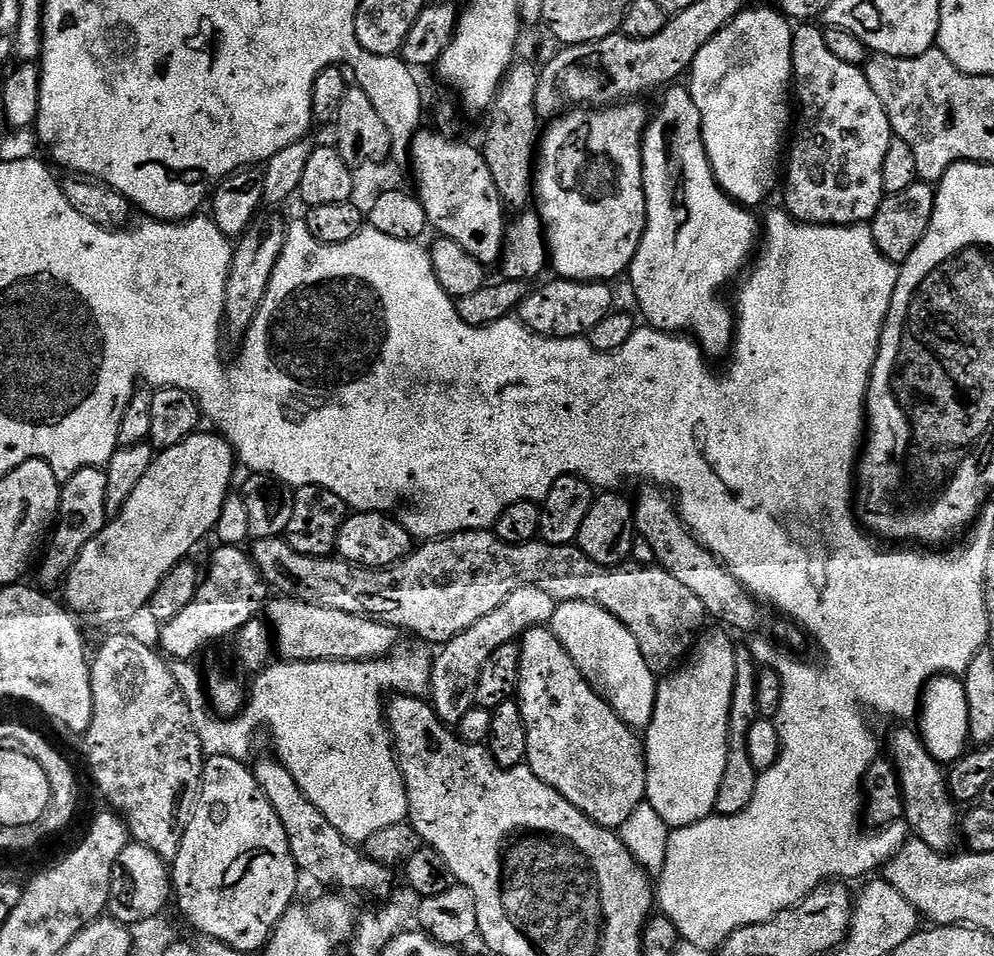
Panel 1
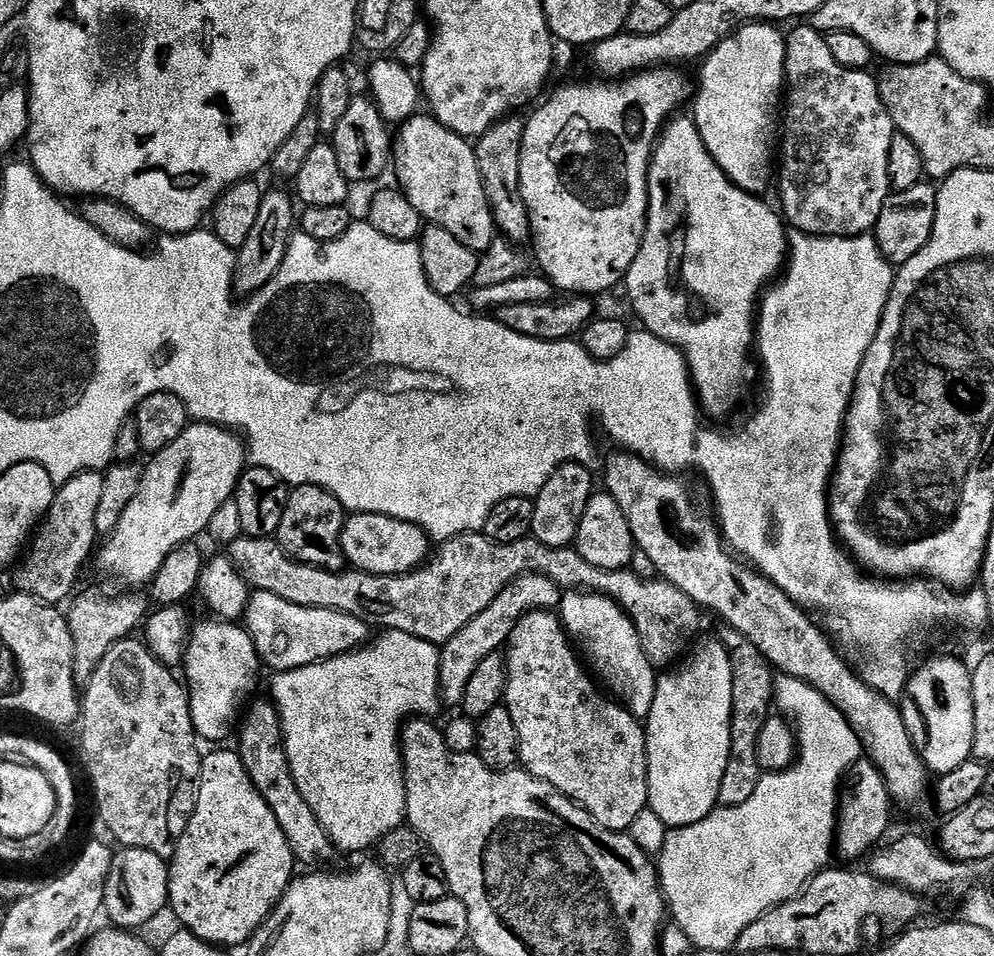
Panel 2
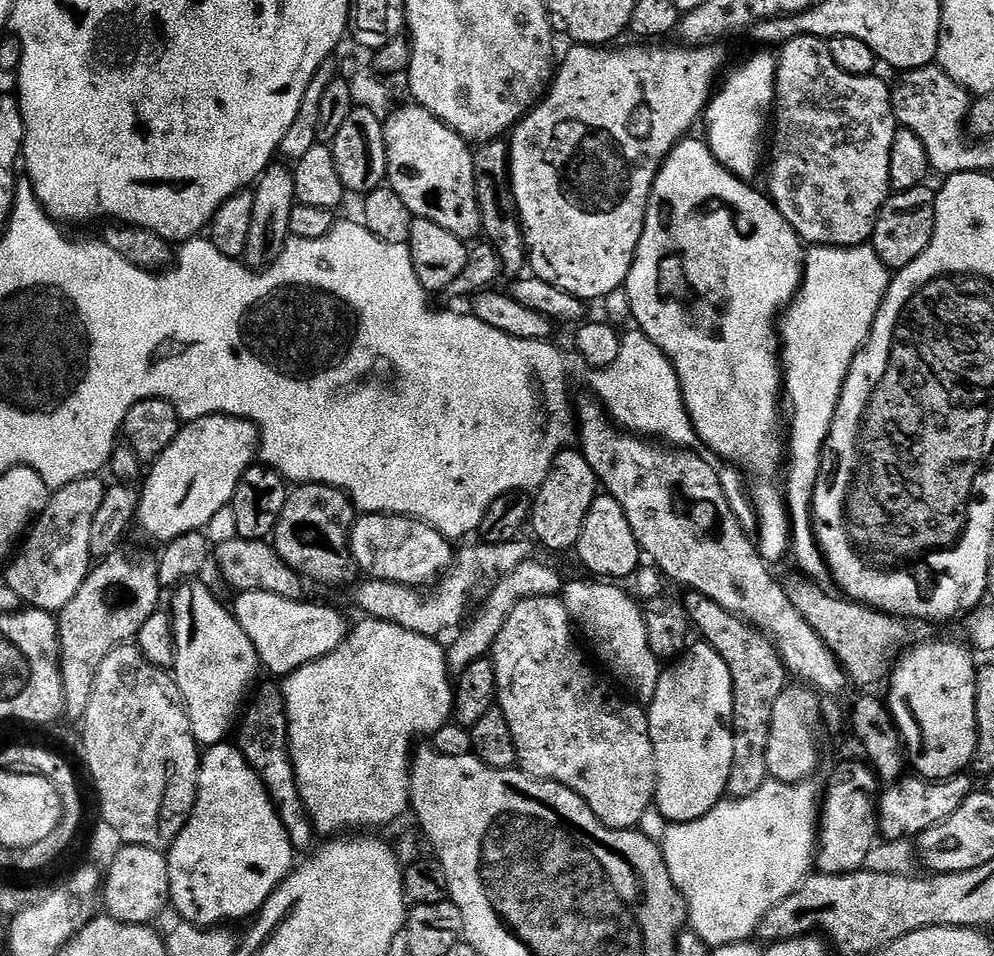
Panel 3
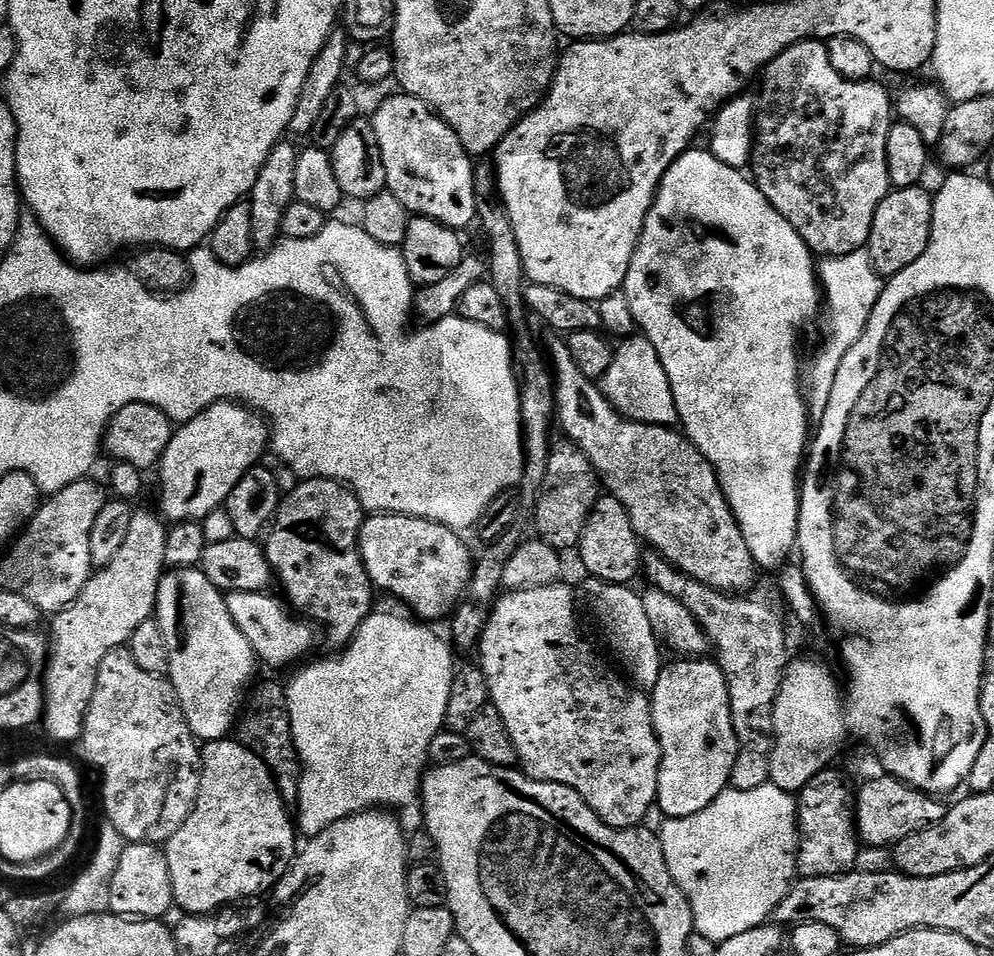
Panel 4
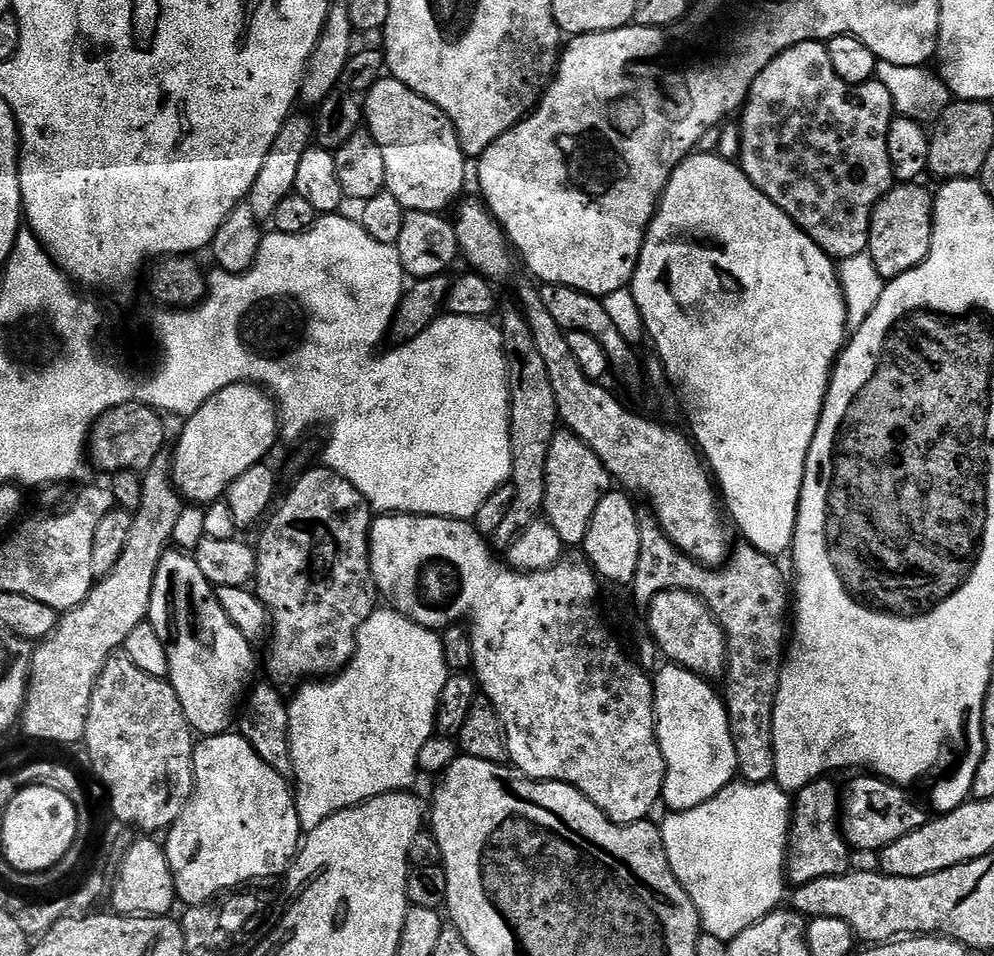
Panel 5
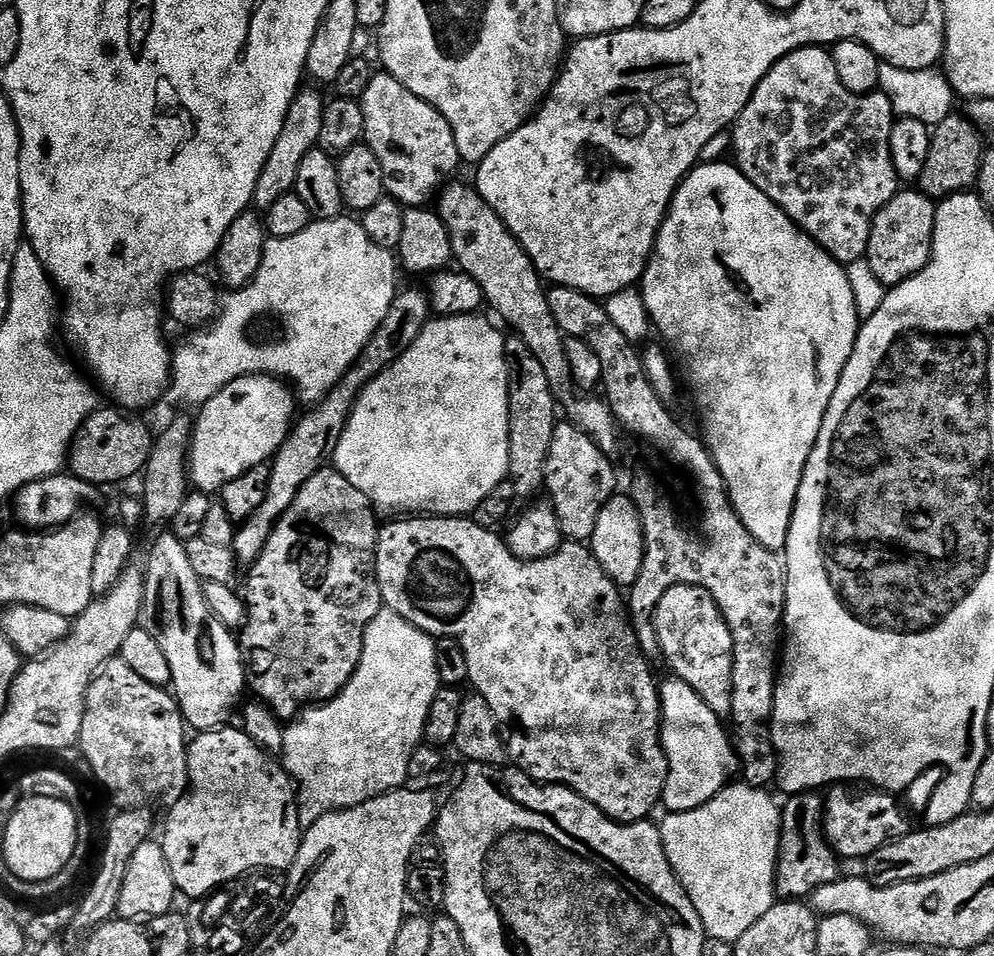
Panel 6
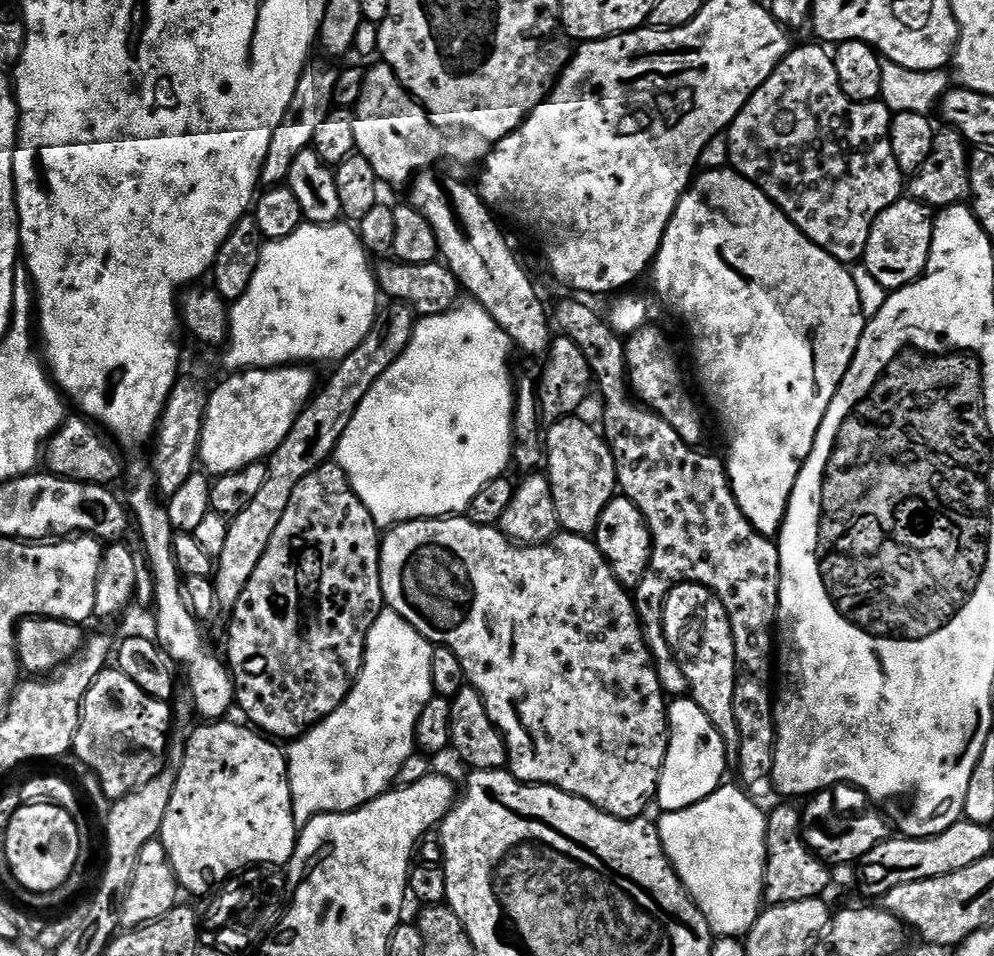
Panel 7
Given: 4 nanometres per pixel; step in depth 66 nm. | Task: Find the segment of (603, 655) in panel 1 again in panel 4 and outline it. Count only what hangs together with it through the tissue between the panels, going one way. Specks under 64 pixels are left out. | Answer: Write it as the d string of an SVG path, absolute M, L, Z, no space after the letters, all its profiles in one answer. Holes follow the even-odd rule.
M591 578L585 581L584 592L588 595L588 608L596 615L596 620L600 623L613 654L624 663L623 671L627 673L635 687L641 690L652 689L660 677L662 644L649 619L646 618L641 593L635 592L635 587L627 584L608 584L605 580Z

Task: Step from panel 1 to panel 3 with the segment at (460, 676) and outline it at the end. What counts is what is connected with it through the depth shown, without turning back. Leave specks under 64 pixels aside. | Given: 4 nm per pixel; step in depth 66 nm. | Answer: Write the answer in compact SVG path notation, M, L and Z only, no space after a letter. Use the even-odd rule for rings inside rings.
M539 559L523 560L514 570L510 570L506 575L499 577L495 581L492 593L484 600L484 605L480 609L477 607L476 620L469 619L467 623L459 629L456 641L447 645L448 670L449 673L458 674L470 666L470 662L478 662L485 659L491 653L494 642L506 622L506 618L518 606L518 602L529 600L530 598L542 598L543 596L560 596L562 592L562 579L548 564L539 564Z

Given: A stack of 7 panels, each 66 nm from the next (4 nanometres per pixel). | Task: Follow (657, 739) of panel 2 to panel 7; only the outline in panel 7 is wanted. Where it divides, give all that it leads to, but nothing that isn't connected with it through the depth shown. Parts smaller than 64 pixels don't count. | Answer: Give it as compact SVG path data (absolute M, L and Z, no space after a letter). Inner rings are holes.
M691 698L672 700L668 706L668 749L664 765L660 771L660 781L656 787L655 803L660 804L661 813L686 810L686 806L694 806L702 802L710 794L714 794L725 783L724 774L729 771L726 760L726 746L722 734L715 729L714 723L703 713L700 706Z

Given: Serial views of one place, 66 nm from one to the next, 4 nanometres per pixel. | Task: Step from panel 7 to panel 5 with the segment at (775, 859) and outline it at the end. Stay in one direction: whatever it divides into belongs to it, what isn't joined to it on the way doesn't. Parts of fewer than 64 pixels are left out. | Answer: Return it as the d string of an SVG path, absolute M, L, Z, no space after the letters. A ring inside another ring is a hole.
M831 779L811 780L805 788L795 793L791 801L792 819L788 825L788 856L784 871L789 885L809 884L818 878L843 876L849 871L850 849L840 832L841 789L831 784Z

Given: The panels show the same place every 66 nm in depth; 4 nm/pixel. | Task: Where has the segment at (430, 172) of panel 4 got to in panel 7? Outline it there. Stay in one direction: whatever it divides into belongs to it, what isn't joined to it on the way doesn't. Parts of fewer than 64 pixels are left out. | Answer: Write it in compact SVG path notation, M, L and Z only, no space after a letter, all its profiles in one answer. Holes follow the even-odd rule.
M376 62L365 71L354 115L356 151L374 166L374 174L385 185L393 184L396 188L411 185L420 173L439 165L436 163L440 156L442 160L445 155L444 135L437 130L428 111L401 86L389 64Z

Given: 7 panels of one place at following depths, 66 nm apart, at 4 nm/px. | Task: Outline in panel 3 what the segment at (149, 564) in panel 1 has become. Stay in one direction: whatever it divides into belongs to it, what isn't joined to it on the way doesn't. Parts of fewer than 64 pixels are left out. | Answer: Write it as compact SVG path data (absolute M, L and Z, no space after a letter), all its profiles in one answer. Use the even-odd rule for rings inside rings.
M203 416L189 420L181 427L180 433L166 446L166 450L156 460L151 461L152 468L143 477L144 489L138 492L135 523L152 540L167 542L182 534L201 531L218 514L218 510L229 507L234 498L234 490L248 468L253 467L260 447L260 432L256 425L239 416Z

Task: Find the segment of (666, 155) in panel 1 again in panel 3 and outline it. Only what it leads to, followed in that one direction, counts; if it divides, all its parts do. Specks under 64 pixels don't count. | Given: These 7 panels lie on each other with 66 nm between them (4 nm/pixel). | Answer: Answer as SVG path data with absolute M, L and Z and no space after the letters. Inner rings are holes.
M685 138L673 148L652 183L652 193L644 219L644 233L638 242L638 250L626 285L628 308L636 319L635 327L644 332L646 338L650 338L650 342L654 342L654 346L658 346L658 350L662 350L662 354L666 354L666 358L674 366L680 383L680 396L684 400L688 417L692 419L699 443L704 443L714 455L728 460L724 462L729 465L739 466L741 469L749 468L760 480L772 480L779 472L781 475L782 461L786 456L786 444L782 439L782 432L779 432L780 420L782 424L782 361L778 317L795 300L800 290L800 281L804 279L806 248L790 222L782 218L776 205L763 191L755 192L751 183L739 180L733 172L725 170L703 139L692 139Z

